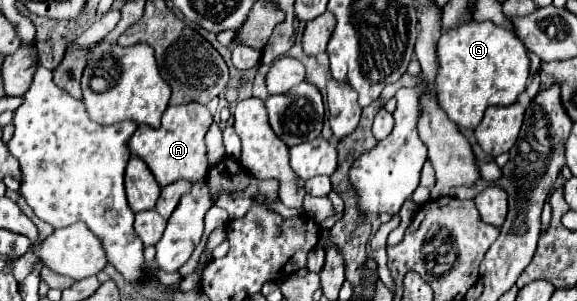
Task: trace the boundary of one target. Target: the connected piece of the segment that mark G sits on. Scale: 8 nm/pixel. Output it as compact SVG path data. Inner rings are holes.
M469 21L447 29L437 41L437 101L457 125L475 129L487 107L511 105L529 81L529 57L517 35L491 21Z

